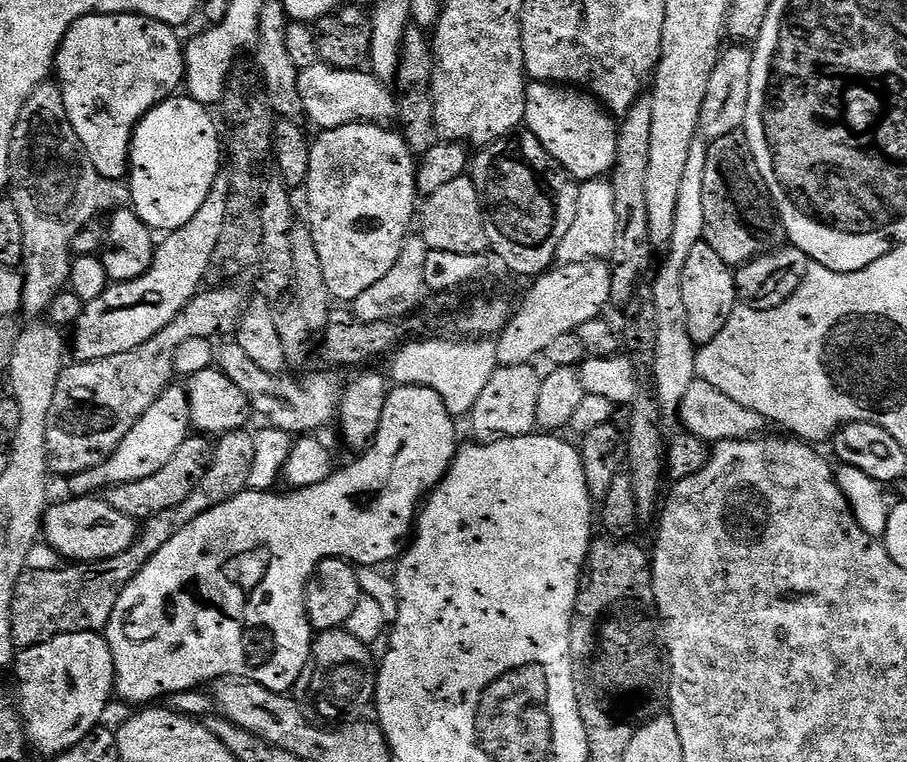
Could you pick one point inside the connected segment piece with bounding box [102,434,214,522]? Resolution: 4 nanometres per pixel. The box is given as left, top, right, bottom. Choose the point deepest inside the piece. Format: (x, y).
(140, 500)

